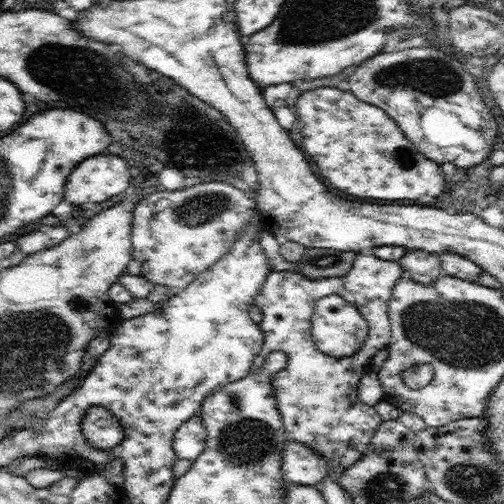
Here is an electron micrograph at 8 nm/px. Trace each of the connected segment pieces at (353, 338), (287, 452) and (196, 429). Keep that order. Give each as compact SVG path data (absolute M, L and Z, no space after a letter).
M336 294L322 297L311 316L311 333L317 352L343 358L356 354L369 336L370 327L365 318L344 298Z
M286 441L281 461L281 473L288 483L318 487L329 474L329 462L300 442Z
M199 413L189 418L176 431L173 438L174 452L179 459L194 461L202 454L207 443L207 432Z

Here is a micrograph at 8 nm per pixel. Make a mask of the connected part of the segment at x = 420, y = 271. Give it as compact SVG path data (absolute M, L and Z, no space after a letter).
M409 249L399 260L404 278L409 278L422 284L422 286L434 286L438 277L442 276L441 260L436 253L423 250Z

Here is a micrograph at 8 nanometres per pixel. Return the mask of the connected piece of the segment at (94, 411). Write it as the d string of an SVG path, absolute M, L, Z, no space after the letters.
M93 406L85 412L85 417L82 419L82 430L86 440L96 446L98 450L108 450L114 448L123 442L125 432L122 426L118 424L118 418L103 406Z

